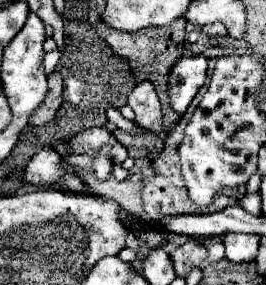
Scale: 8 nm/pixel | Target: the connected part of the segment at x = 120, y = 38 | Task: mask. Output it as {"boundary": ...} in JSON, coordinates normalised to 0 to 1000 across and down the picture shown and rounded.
{"boundary":[[[361,60],[361,74],[346,88],[361,102],[361,123],[376,137],[391,137],[444,200],[481,214],[511,291],[564,284],[579,298],[579,312],[586,312],[586,326],[602,340],[609,396],[617,396],[617,446],[609,446],[609,460],[632,467],[677,425],[677,404],[647,382],[647,368],[632,354],[632,256],[639,256],[647,228],[684,200],[692,151],[699,151],[699,109],[692,109],[699,81],[639,81],[624,95],[564,95],[564,102],[534,102],[519,116],[429,116],[429,102],[398,102],[398,88],[383,88],[368,74],[368,60]]]}

